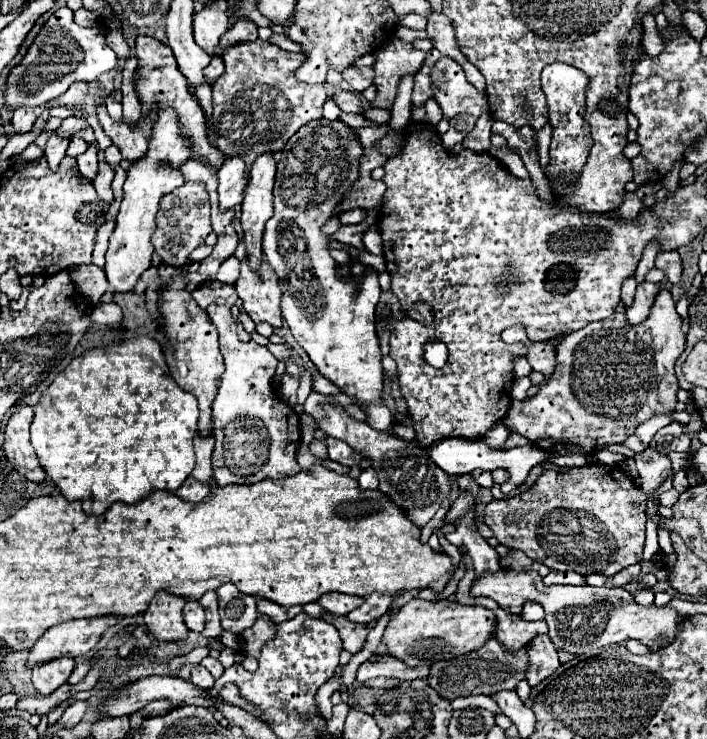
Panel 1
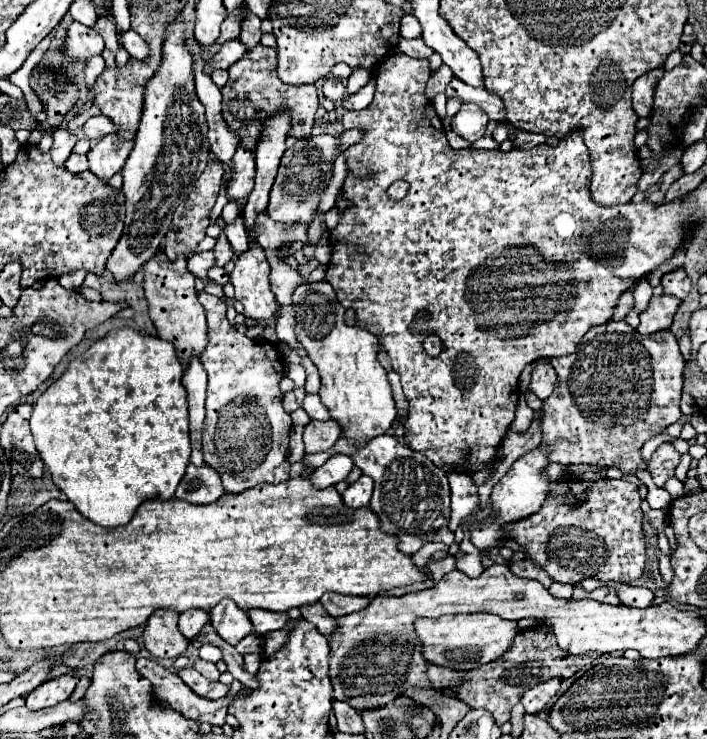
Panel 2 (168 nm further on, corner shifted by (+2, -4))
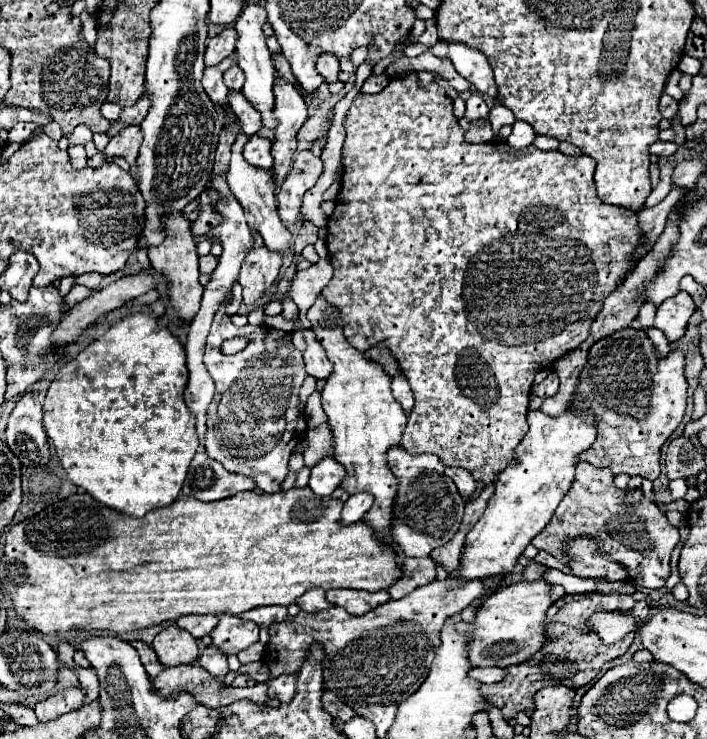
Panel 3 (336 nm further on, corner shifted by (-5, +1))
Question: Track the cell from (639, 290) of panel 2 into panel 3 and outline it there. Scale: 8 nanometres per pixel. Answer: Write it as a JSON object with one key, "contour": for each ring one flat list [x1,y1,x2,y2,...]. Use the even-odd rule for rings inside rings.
{"contour":[[645,304,639,310,639,322,641,322,641,330,647,332,647,328,653,328,653,320,655,320,655,306,653,304]]}

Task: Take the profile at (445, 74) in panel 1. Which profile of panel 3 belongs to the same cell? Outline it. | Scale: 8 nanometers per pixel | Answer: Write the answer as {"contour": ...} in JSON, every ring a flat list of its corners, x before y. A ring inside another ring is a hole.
{"contour":[[517,120,517,122,513,124,513,132,511,132,511,136,507,138,507,142,509,142,513,148,525,148,525,146,529,146,529,144,533,142,533,138,535,138,535,132,533,132,531,124]]}

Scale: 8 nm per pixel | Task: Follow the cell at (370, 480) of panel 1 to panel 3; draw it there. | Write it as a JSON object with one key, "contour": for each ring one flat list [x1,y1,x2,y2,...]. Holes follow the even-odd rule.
{"contour":[[369,492,353,494,345,502,345,506,341,510,341,522,343,524,355,524,355,522,359,522,363,518,363,514,371,508,371,504,373,504,373,496]]}

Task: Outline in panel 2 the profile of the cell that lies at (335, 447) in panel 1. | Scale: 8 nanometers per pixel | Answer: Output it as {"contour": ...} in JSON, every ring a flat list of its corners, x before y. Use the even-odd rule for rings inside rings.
{"contour":[[336,453,332,455,322,467,318,467,314,473,312,473,312,483,314,487,328,487,328,485,336,485,340,481,344,481,348,477,348,473,352,471,354,467,354,461,348,457,348,455,342,455,342,453]]}

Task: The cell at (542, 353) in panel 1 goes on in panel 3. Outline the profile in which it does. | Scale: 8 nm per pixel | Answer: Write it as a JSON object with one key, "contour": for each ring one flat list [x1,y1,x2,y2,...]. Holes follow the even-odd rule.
{"contour":[[551,370,549,376,547,376,541,384,537,384,537,386,533,388,533,394,539,396,539,398,549,398,549,396,555,396,557,390,559,390,559,378,557,378,557,374]]}

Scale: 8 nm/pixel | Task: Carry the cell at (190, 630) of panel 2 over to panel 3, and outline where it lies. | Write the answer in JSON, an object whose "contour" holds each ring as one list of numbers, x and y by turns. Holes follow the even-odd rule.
{"contour":[[181,616,175,620,175,624,187,630,193,638,207,636,217,626,217,622,219,622,217,616]]}

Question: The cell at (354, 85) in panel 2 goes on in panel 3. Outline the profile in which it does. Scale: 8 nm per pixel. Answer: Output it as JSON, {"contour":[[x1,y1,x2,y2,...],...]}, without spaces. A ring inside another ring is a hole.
{"contour":[[381,74,381,76,369,76,369,78,365,80,361,92,365,92,365,94,377,94,377,92,381,92,381,90,387,86,387,80,389,80,389,78,387,78,385,74]]}

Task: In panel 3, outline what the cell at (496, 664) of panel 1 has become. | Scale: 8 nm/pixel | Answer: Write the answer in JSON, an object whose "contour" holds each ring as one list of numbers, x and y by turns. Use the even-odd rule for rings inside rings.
{"contour":[[567,594,567,596,559,598,553,608,557,608,557,610,551,612,551,616,549,616,549,622,551,622,549,636,551,638,545,644,545,648,539,650,531,662,525,662,519,666,509,666,503,682,481,686,483,688,481,692,489,698,489,702,493,702,493,706,497,706,503,712,505,720,515,718,517,712,527,712,531,716,535,710,533,696,541,688,553,686,553,684,569,684,571,688,581,688,581,686,589,684,603,670,603,664,623,656,629,650,635,634,629,634,627,638,623,638,617,644,603,644,599,640,599,636,587,628,587,620,591,618,591,614,605,612,605,610,625,610,625,614,631,614,633,618,641,618,641,620,647,618,647,614,649,614,649,604,645,600,637,602,625,594,617,594,617,596,605,596,605,594,571,596,571,594]]}

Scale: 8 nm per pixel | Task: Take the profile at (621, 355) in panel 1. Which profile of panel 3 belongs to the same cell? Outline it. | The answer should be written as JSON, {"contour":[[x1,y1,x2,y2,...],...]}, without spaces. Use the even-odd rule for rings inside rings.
{"contour":[[623,328,617,334,603,338,593,344,589,350,587,364,579,376,577,394,581,394,579,408,589,406,597,416,597,440,593,448,583,452,579,460,589,462,597,468,609,468,615,476,627,474,627,476,641,476,647,480,655,480,659,476,659,454,663,442,675,432,679,422,685,414,685,398,687,398,687,380,683,374,685,356,679,350,669,352,667,358,659,358,659,352,655,346,649,344,641,332,633,332,633,328]]}

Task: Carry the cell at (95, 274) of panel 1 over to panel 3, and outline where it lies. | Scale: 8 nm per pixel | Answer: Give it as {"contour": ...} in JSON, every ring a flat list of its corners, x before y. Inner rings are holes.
{"contour":[[83,274,79,278,75,278,75,284,83,284,91,290,99,290,99,282,101,282,101,276,99,274]]}

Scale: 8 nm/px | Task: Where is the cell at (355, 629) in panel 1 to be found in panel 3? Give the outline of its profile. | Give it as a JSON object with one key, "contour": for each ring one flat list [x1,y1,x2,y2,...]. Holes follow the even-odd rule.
{"contour":[[313,588,313,590,305,592,299,600,295,600,295,604,297,604,303,612,319,612,319,610,325,610,325,608,331,606,331,604,325,600,325,590,319,590,319,588]]}

